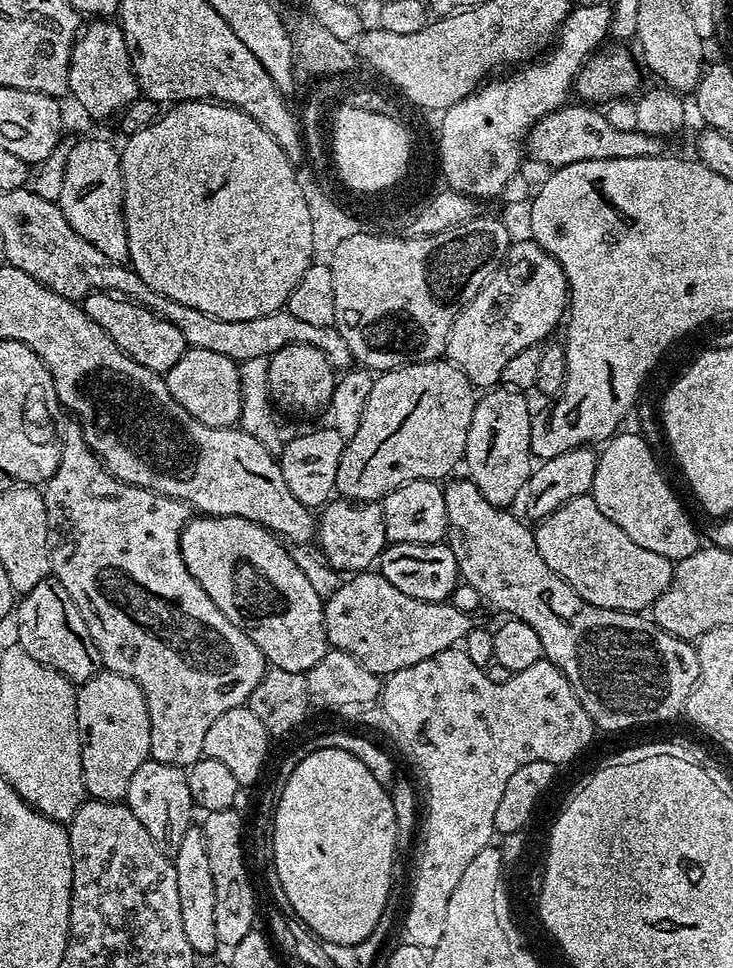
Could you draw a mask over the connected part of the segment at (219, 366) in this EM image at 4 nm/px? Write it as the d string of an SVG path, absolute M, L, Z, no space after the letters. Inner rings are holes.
M185 347L182 358L170 366L164 381L174 402L178 402L178 406L182 406L190 418L202 422L202 426L230 428L239 421L240 370L237 361L226 358L226 354Z

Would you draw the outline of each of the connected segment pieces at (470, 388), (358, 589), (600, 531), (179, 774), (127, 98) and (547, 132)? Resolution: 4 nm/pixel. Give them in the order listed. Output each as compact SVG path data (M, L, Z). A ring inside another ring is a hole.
M447 358L404 364L401 368L379 373L373 379L370 398L366 398L366 410L362 410L358 434L346 441L344 453L338 462L336 492L345 500L380 502L389 492L411 480L440 482L451 477L456 464L458 468L463 461L466 434L477 399L477 389L468 380L468 375Z
M376 570L349 575L324 600L324 629L329 645L358 658L366 670L381 678L463 641L470 624L468 620L469 613L452 607L451 603L426 602L402 594L398 586L390 586Z
M590 494L570 498L570 502L554 510L554 514L539 521L534 531L538 554L542 554L546 566L594 606L644 614L672 581L673 561L638 546L622 526L614 526L614 522L598 510L598 502L594 502Z
M149 758L146 762L142 762L142 766L138 766L138 770L134 770L134 778L130 778L126 797L128 809L132 811L134 818L138 818L138 822L142 822L142 826L146 826L146 834L150 834L150 838L154 838L154 846L158 846L158 850L169 854L176 853L178 846L182 843L182 838L186 835L186 830L193 827L194 824L194 820L192 820L194 805L190 798L188 778L185 769L179 768L176 764L179 763L169 762L164 758Z
M96 18L93 24L81 31L70 54L68 90L71 99L76 99L96 120L107 116L115 117L128 105L138 99L136 75L132 73L132 59L128 57L128 47L119 23Z
M569 102L538 120L526 137L526 152L540 164L555 170L574 162L594 162L606 158L654 158L665 155L665 141L654 134L634 130L618 130L606 122L599 107L584 102Z

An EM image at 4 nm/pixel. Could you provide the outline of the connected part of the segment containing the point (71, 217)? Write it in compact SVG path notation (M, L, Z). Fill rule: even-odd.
M80 140L72 144L70 158L66 158L66 174L62 178L62 194L59 206L66 222L90 246L102 250L110 262L124 262L128 259L128 239L126 238L126 222L124 221L124 175L120 169L120 152L108 140Z

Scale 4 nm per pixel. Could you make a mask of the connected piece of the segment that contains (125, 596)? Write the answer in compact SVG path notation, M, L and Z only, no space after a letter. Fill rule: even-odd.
M69 422L68 425L65 423L61 427L58 470L54 470L54 474L43 485L42 491L46 502L48 553L52 563L51 575L58 582L62 582L62 586L66 586L66 594L70 594L70 598L74 598L74 606L78 606L78 610L86 622L86 630L90 630L90 638L94 638L94 646L98 646L100 664L107 671L129 676L131 680L138 682L138 686L146 698L146 706L150 714L150 738L153 745L158 746L161 757L199 757L204 750L206 730L210 730L210 722L214 722L214 718L222 718L222 714L226 714L226 710L247 705L254 686L258 686L258 682L264 676L266 661L262 650L258 650L258 646L254 646L254 642L250 642L250 638L244 633L243 628L234 626L234 622L230 622L230 618L226 618L226 614L222 614L222 610L218 610L218 606L214 606L214 602L210 602L210 594L206 594L206 590L202 590L202 586L198 586L194 574L190 574L190 570L186 570L186 562L180 553L180 531L184 529L184 525L190 519L189 505L183 500L176 500L173 496L139 488L134 484L127 484L114 474L110 474L86 442L84 429L75 422Z

